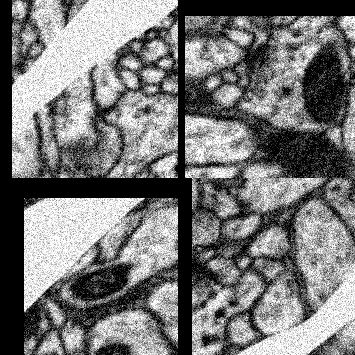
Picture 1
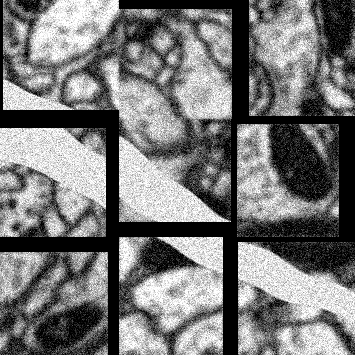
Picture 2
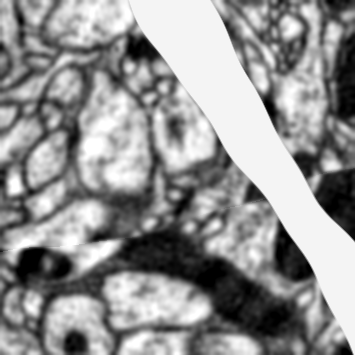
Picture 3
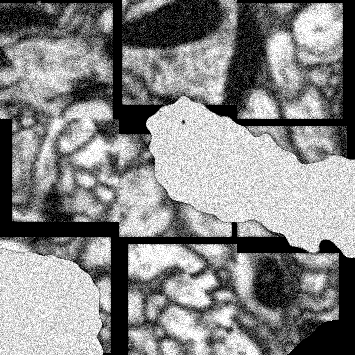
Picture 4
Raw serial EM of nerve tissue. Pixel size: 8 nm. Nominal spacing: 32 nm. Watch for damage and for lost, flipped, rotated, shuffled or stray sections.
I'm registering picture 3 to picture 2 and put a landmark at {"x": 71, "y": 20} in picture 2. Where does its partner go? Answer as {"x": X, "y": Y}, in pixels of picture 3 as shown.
{"x": 89, "y": 15}

